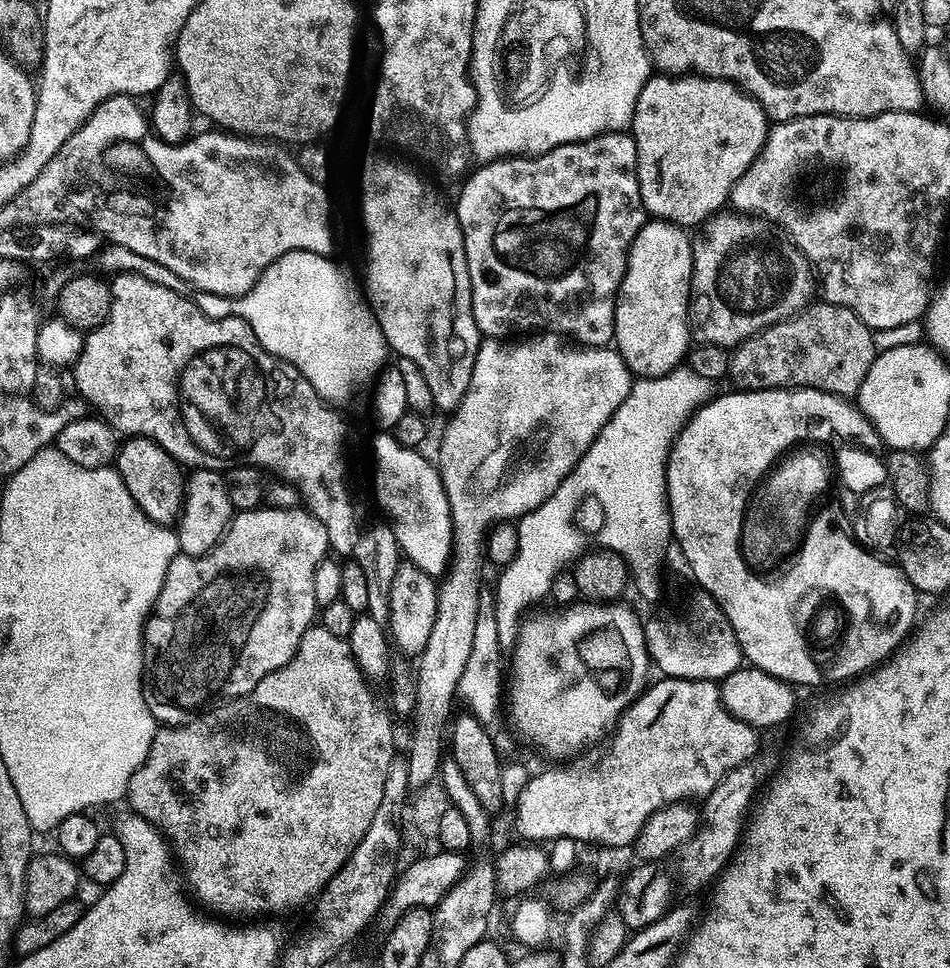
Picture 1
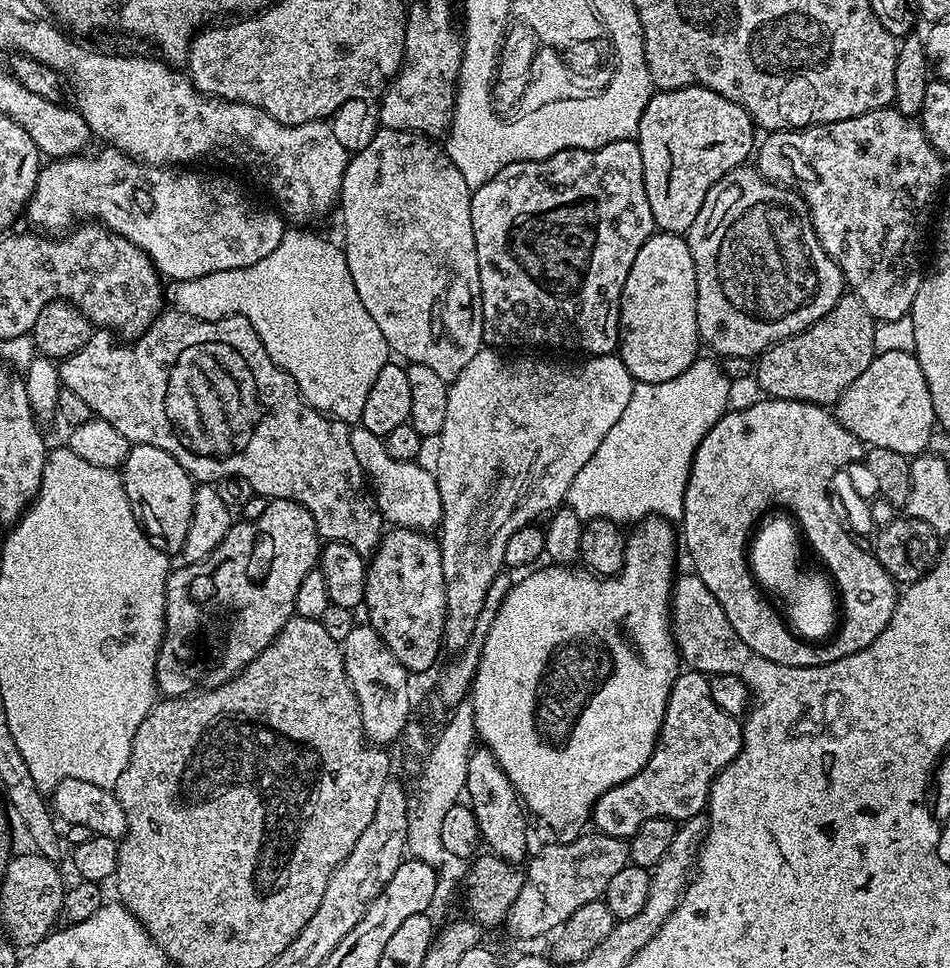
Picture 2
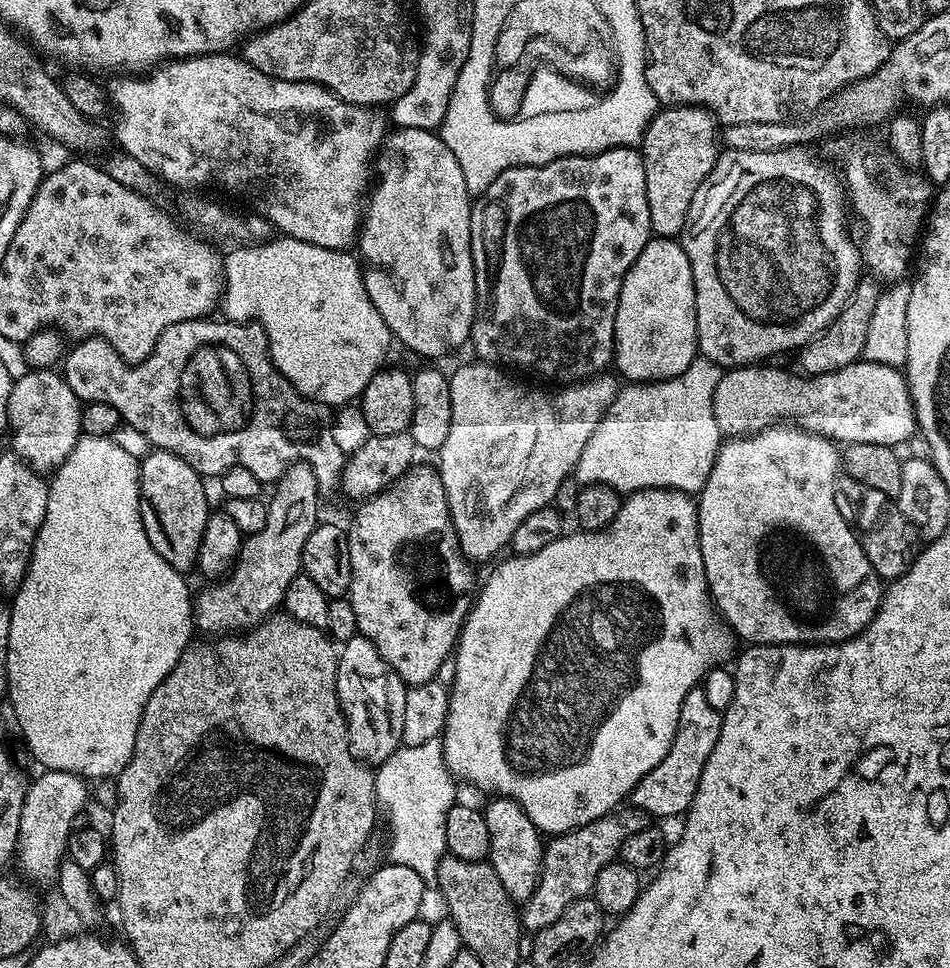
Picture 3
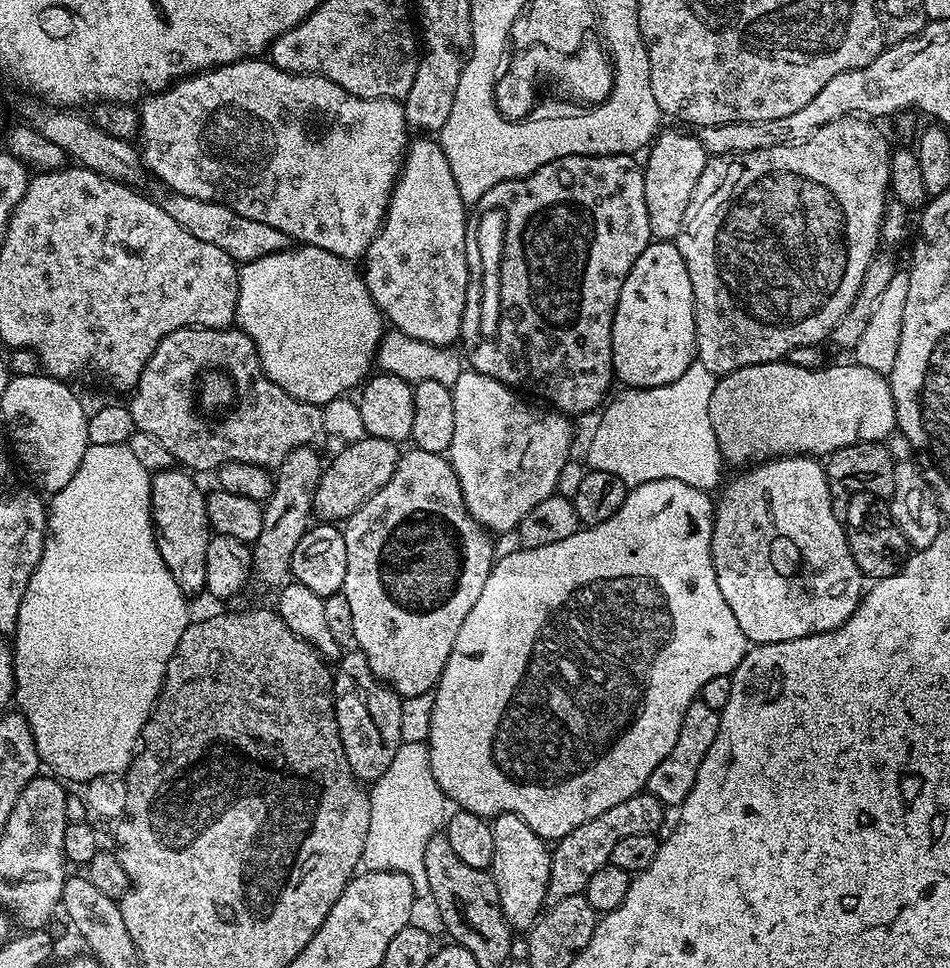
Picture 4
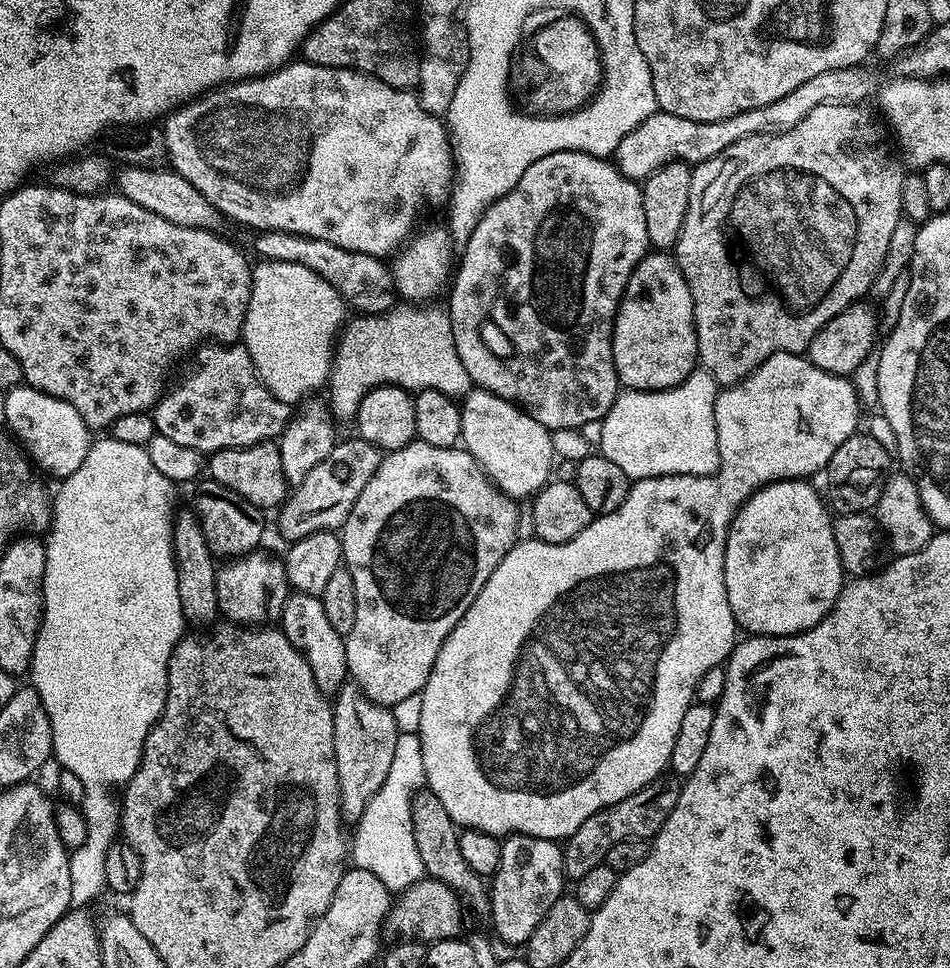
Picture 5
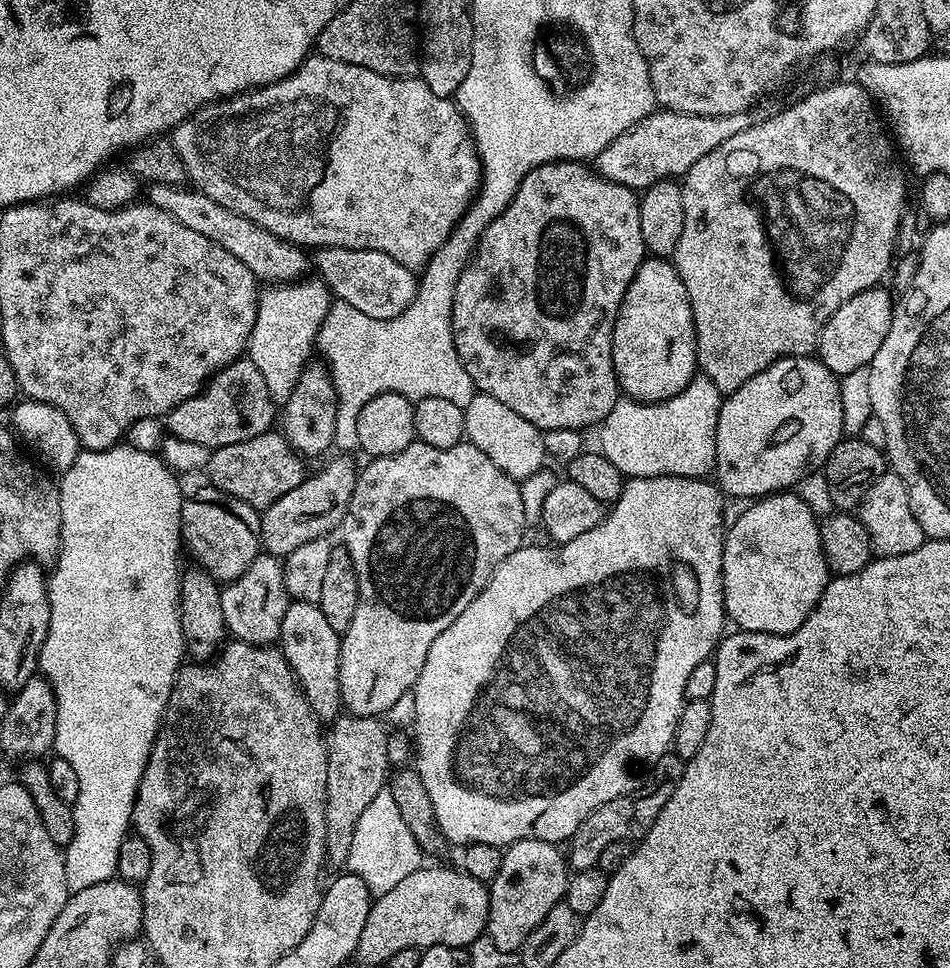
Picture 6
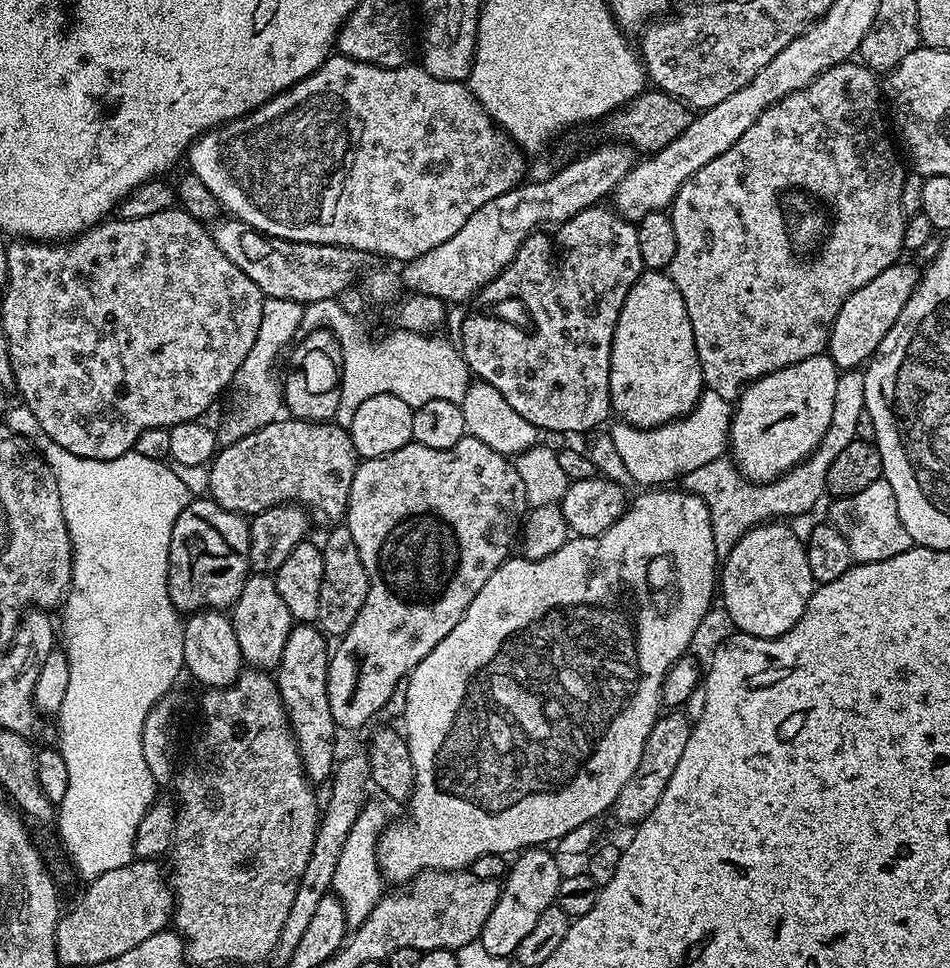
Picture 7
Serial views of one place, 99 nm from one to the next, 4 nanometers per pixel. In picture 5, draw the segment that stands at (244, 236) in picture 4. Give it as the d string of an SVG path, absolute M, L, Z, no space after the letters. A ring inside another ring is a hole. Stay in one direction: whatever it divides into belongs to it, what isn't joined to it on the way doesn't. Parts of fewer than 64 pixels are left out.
M260 230L255 233L252 248L260 260L274 262L294 262L298 266L306 266L306 270L314 270L322 278L326 278L334 286L349 305L357 308L360 314L379 314L387 312L394 304L394 289L389 267L379 256L358 254L354 250L342 250L342 246L334 246L334 242L326 242L322 238L299 236L286 230Z

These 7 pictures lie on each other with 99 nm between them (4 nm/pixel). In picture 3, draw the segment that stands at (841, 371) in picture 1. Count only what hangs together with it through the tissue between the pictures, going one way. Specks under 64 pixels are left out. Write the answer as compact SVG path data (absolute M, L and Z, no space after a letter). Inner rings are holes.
M872 278L861 279L852 297L844 303L844 308L826 327L821 330L810 343L799 349L800 356L799 371L805 377L813 378L842 370L844 366L855 364L861 359L866 346L866 334L870 327L870 317L874 315L874 306L878 306L878 298L881 296L881 289L877 281Z

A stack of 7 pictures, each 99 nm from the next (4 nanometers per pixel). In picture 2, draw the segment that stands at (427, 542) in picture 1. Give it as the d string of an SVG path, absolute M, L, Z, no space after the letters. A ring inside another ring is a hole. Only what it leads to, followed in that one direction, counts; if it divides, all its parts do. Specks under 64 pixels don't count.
M363 426L351 429L350 446L354 450L354 458L358 458L367 479L374 485L376 504L389 525L432 530L443 521L444 511L438 482L429 469L427 472L416 460L396 460L388 452L387 443Z

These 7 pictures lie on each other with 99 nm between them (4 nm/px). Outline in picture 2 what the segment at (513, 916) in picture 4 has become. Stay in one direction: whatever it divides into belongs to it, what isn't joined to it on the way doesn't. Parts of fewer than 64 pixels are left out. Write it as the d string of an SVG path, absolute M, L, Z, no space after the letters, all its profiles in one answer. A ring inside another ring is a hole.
M480 746L471 753L465 789L467 803L474 810L474 818L478 818L478 830L487 851L491 855L501 856L510 864L519 865L529 855L529 817L515 786L510 782L510 778L506 778L498 764L498 758L489 748Z

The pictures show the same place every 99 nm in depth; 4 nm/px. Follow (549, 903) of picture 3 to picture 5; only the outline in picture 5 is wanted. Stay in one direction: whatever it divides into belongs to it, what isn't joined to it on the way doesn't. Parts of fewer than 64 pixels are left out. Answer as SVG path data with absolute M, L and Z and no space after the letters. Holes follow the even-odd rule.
M667 778L653 780L642 790L630 794L630 798L622 798L622 802L614 802L614 806L604 809L602 812L596 812L574 834L570 834L568 839L563 841L564 850L564 875L569 881L575 882L582 878L594 866L604 863L606 854L610 854L610 846L617 842L629 840L630 838L642 838L651 841L653 836L657 836L674 806L678 802L679 787L671 784Z

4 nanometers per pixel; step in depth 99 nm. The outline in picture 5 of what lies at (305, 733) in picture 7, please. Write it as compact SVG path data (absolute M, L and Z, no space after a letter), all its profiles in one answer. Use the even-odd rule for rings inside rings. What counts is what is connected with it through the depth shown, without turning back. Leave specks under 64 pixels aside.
M293 591L284 604L278 627L306 658L314 674L314 682L318 682L318 686L326 694L338 693L349 679L346 646L344 637L339 636L334 626L330 626L330 622L326 619L326 610L322 610L320 598L305 592Z

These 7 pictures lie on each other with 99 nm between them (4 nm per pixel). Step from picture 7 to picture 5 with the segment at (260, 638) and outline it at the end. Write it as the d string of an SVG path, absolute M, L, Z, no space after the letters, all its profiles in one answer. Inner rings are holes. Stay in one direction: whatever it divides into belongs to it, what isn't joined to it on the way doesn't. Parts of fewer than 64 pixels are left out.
M265 550L247 552L245 556L238 556L221 563L216 569L216 589L218 590L219 615L225 621L245 626L264 626L269 622L279 621L284 604L290 595L288 575L284 569L283 559L271 556Z

